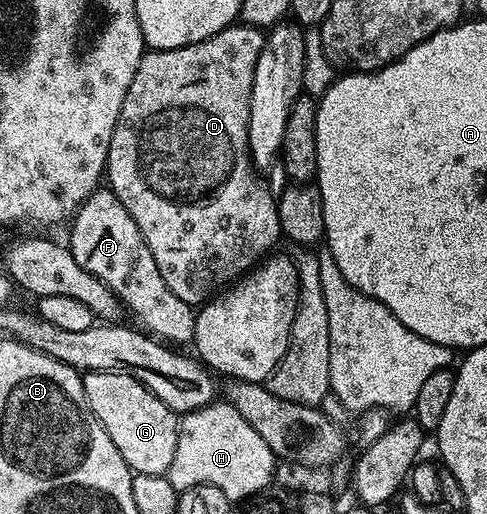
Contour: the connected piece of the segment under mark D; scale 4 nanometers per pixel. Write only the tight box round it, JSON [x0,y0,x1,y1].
[104,22,282,306]

